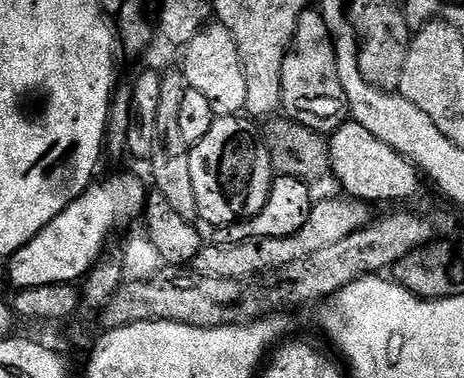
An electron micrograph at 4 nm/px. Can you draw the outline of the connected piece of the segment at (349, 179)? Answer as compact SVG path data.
M344 122L335 132L329 133L331 173L347 197L370 200L406 200L418 192L420 173L411 160L404 159L392 146L376 138L364 126Z

